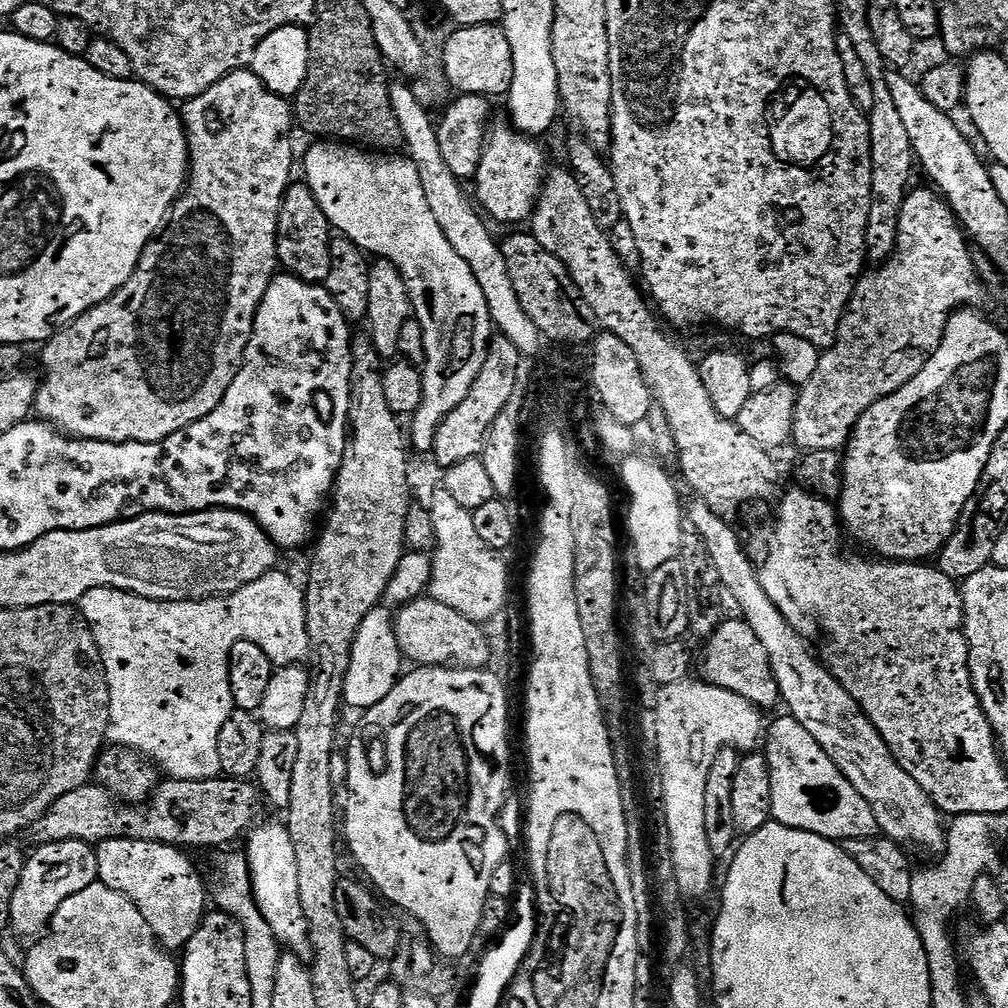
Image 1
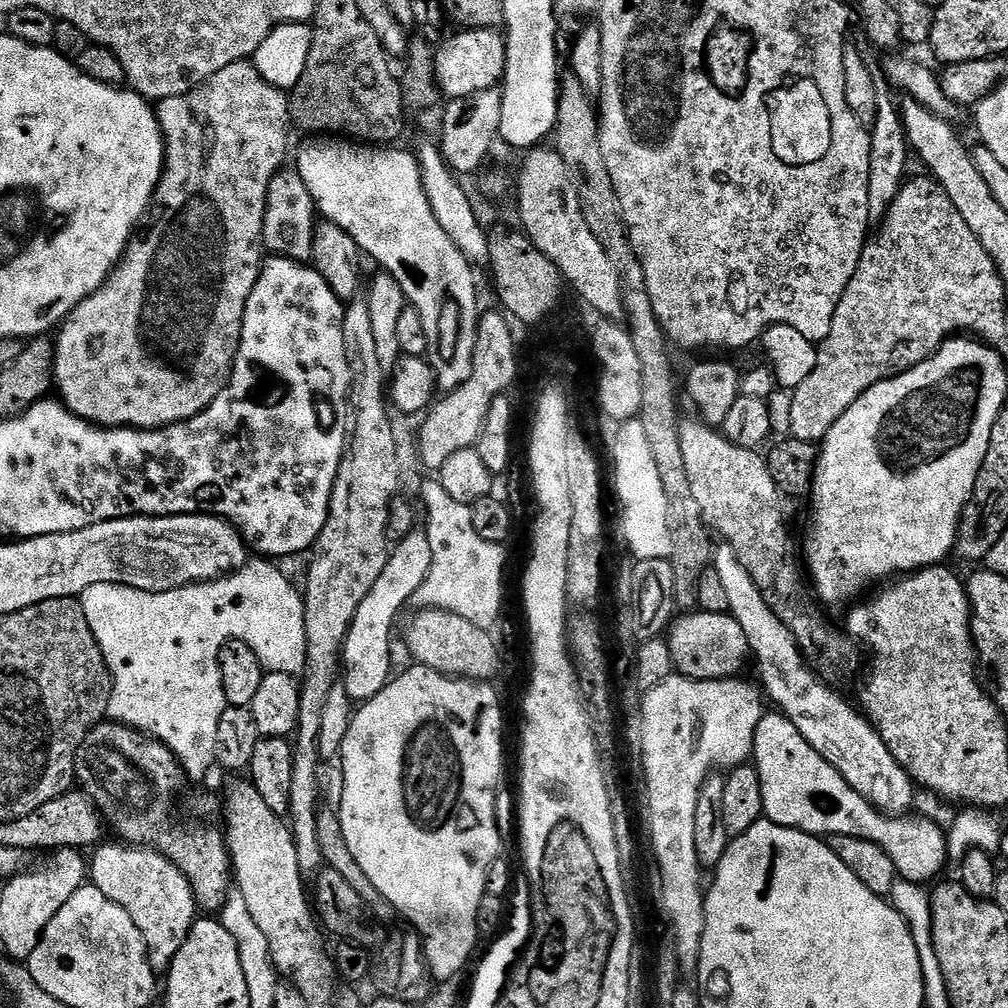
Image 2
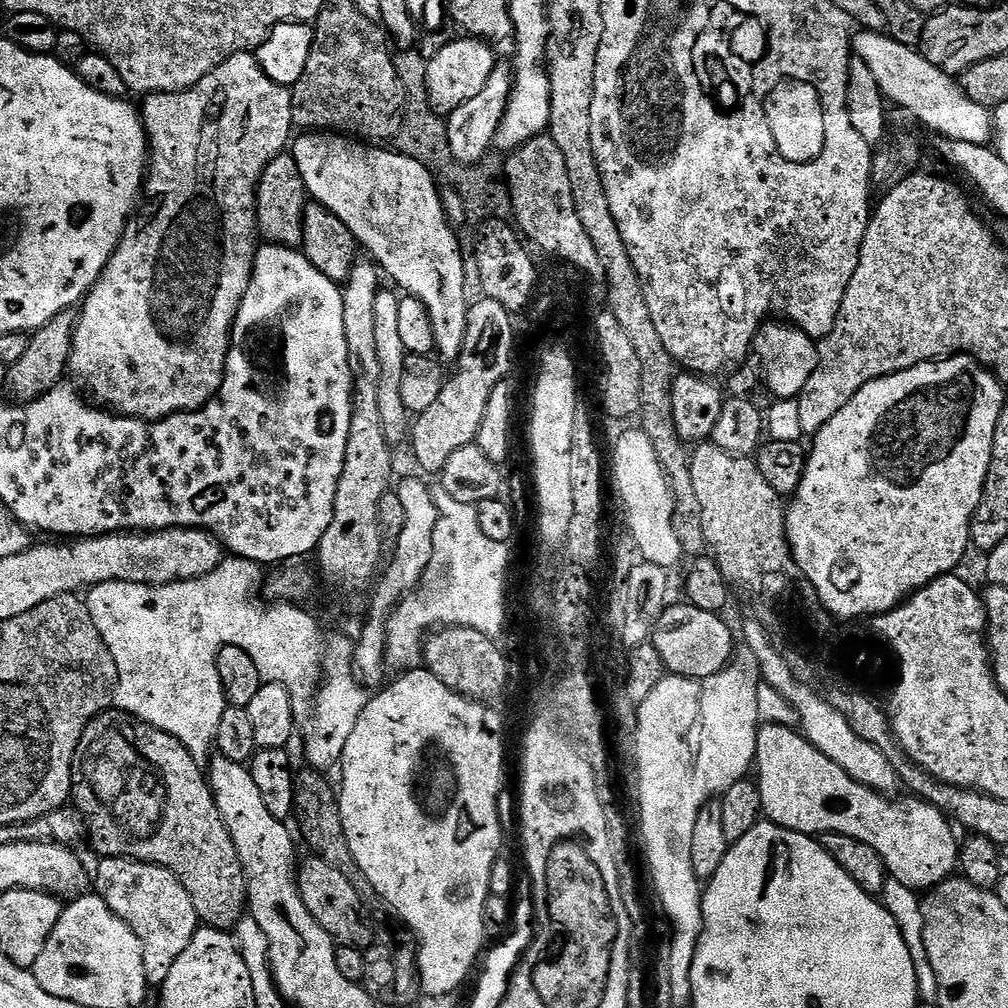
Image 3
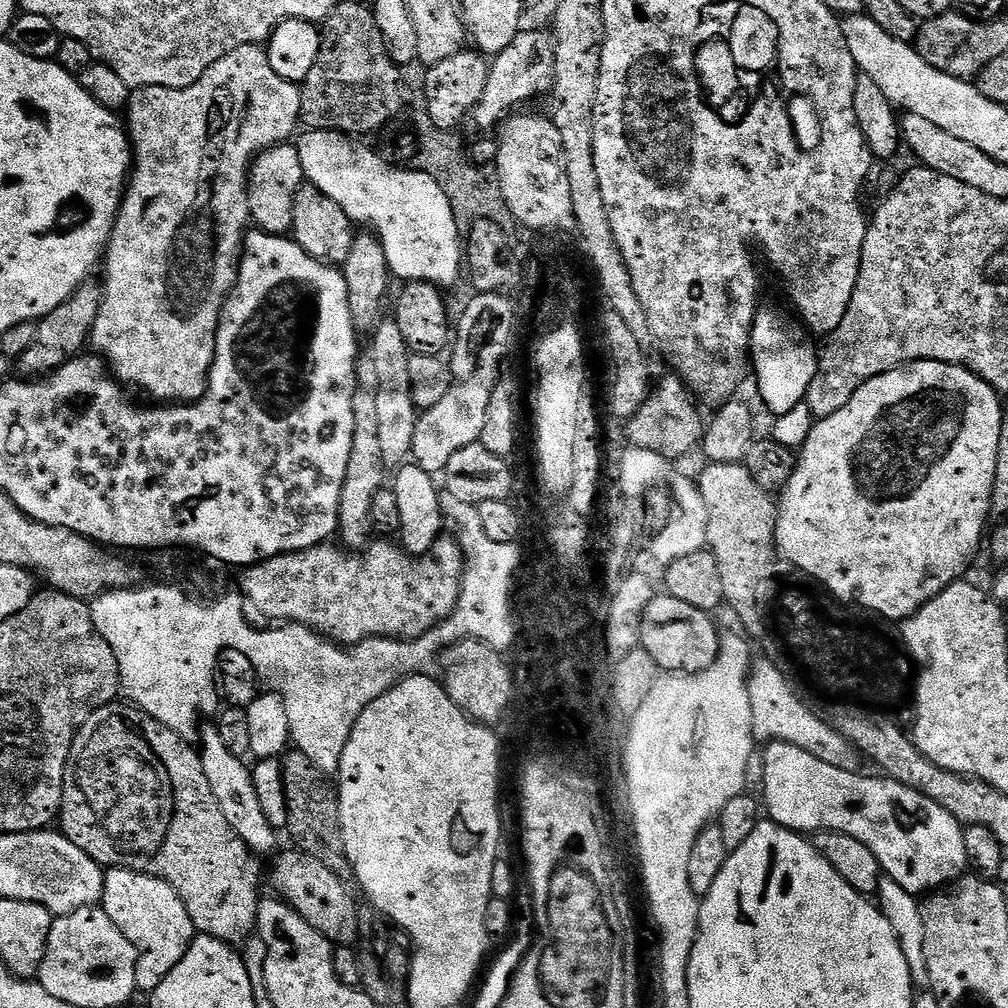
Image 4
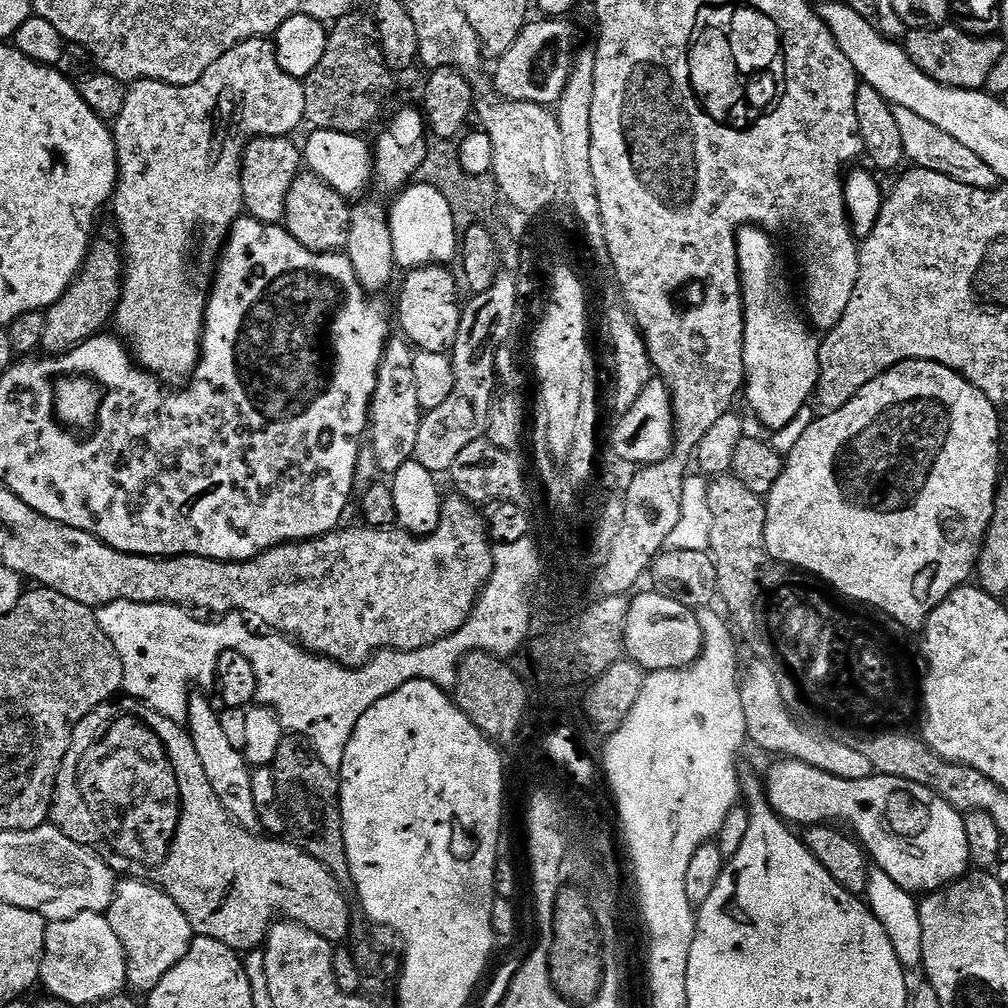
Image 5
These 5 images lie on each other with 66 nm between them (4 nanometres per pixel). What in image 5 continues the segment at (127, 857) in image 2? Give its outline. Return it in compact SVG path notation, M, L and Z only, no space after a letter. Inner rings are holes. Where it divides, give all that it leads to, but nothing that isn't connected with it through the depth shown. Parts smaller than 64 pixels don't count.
M124 878L116 885L116 893L110 902L107 913L110 930L118 934L126 958L127 987L133 993L147 994L156 989L158 982L186 958L194 939L186 914L178 910L172 898L160 888L144 880Z

